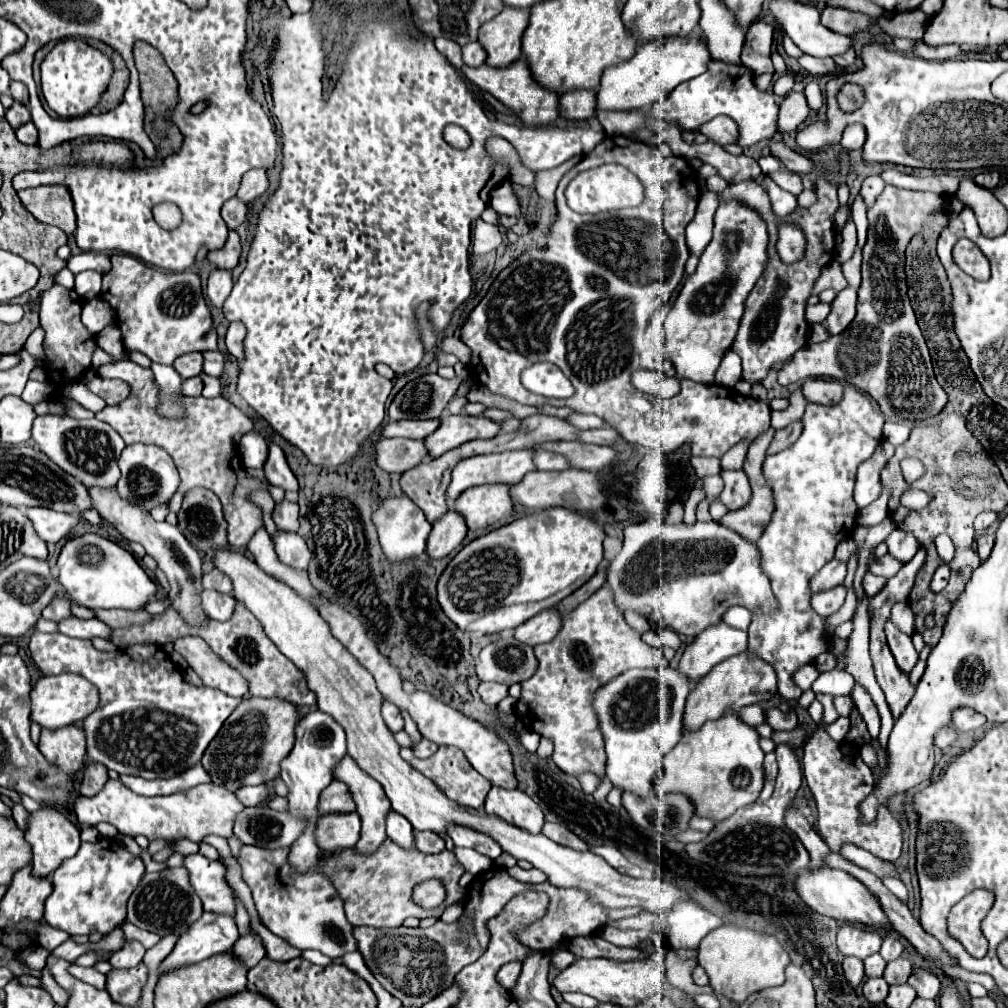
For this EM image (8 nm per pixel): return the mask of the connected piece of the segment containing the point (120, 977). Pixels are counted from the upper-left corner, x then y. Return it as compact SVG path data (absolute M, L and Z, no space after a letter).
M143 964L127 970L111 970L107 974L107 992L121 1006L137 1006L145 980L147 968Z

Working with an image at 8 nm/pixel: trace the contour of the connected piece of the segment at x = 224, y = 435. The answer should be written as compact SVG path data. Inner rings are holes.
M131 360L111 362L99 368L101 378L121 378L125 380L133 396L129 396L125 402L117 406L105 406L101 412L97 412L97 420L107 422L113 430L119 432L119 436L125 440L125 444L133 442L145 442L145 444L159 444L169 452L173 458L181 484L175 496L171 498L169 508L173 512L179 512L181 498L185 492L193 488L207 488L217 494L217 498L223 504L225 520L229 524L229 544L233 548L245 548L247 542L253 538L253 534L263 526L263 510L249 500L249 494L255 490L267 490L267 484L261 480L251 478L243 464L239 462L239 452L235 444L235 434L247 434L253 430L253 422L231 402L225 398L187 397L180 398L185 410L185 418L171 420L159 415L159 384L155 384L153 372L149 368L141 368Z

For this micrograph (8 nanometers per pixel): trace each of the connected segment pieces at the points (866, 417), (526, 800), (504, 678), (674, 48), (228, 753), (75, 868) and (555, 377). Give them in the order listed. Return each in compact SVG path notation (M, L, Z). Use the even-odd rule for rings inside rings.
M845 384L839 404L807 404L805 428L797 442L779 454L767 456L763 463L763 475L775 496L775 512L757 544L763 552L763 572L769 576L777 598L777 610L771 614L753 612L749 650L777 670L779 694L785 700L797 700L803 694L793 674L829 650L825 618L811 608L809 580L833 558L837 544L843 540L843 526L845 538L855 530L853 488L857 466L873 456L885 422L877 402L871 400L853 384Z
M493 786L485 800L485 810L529 832L541 832L543 828L541 808L519 788L507 790L501 786Z
M507 636L481 650L475 670L479 680L511 686L535 674L537 658L533 646L519 642L515 636Z
M697 34L697 36L667 36L667 38L655 38L655 40L643 42L637 48L633 58L621 62L621 64L609 66L603 72L601 86L599 86L599 92L597 92L597 108L601 108L601 110L647 110L655 102L665 100L665 96L675 86L679 86L681 82L703 74L707 70L709 60L711 60L711 54L709 54L709 46L707 46L703 34Z
M247 698L225 720L223 728L203 754L203 768L211 772L215 784L235 792L247 784L271 782L279 774L279 764L295 744L295 728L301 720L299 706L283 698Z
M101 838L101 842L81 842L79 852L73 858L67 858L51 876L53 880L53 892L45 900L45 922L69 932L71 936L77 934L91 934L91 932L103 932L109 934L117 926L125 922L127 916L127 900L131 892L137 888L141 876L145 872L145 864L139 856L133 856L127 852L115 838Z
M551 362L533 364L531 368L523 370L521 384L529 392L541 394L541 396L547 396L547 398L567 398L567 396L571 396L575 392L571 388L571 382Z

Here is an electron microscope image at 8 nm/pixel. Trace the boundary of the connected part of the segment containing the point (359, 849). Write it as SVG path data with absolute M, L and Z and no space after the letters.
M347 756L347 760L343 760L343 764L339 764L339 768L335 768L335 778L337 780L343 780L351 794L353 794L353 800L357 802L357 814L361 816L361 838L359 842L353 846L353 850L361 856L369 856L373 854L385 840L387 840L387 834L385 834L385 820L387 820L387 814L391 812L391 804L383 792L383 786L379 782L375 782L371 776L367 776L363 770L359 770L359 766L355 764L355 760L351 760Z

